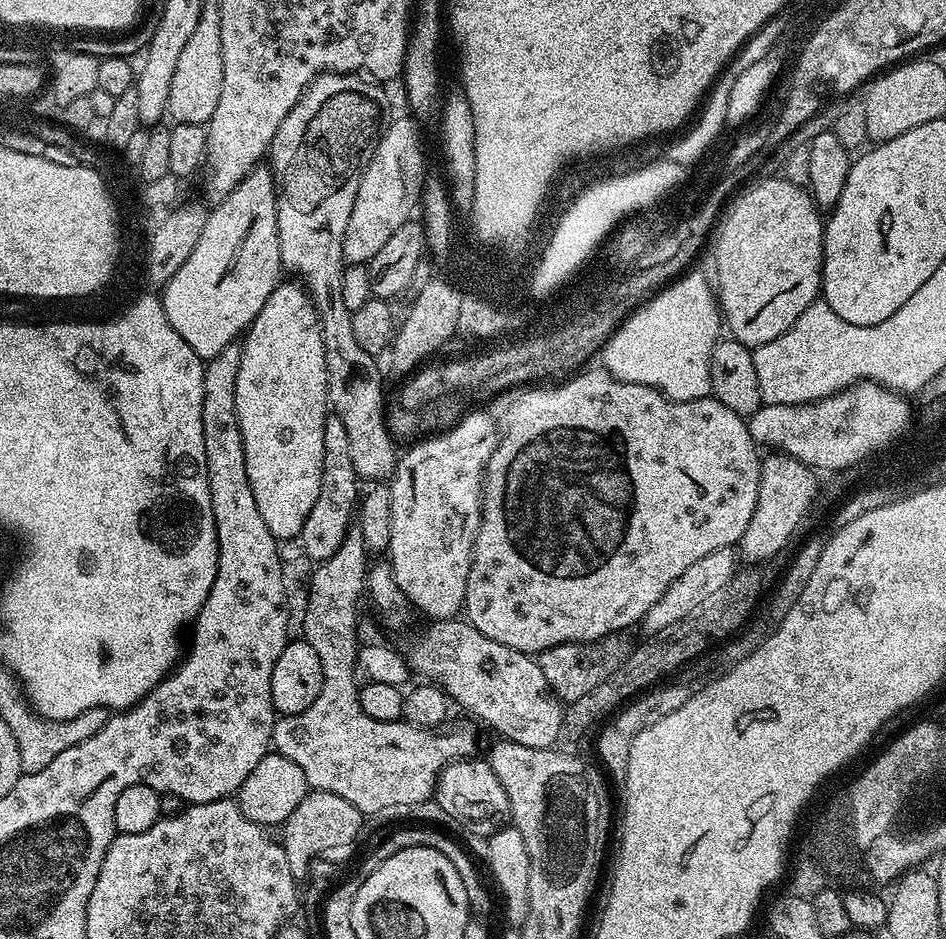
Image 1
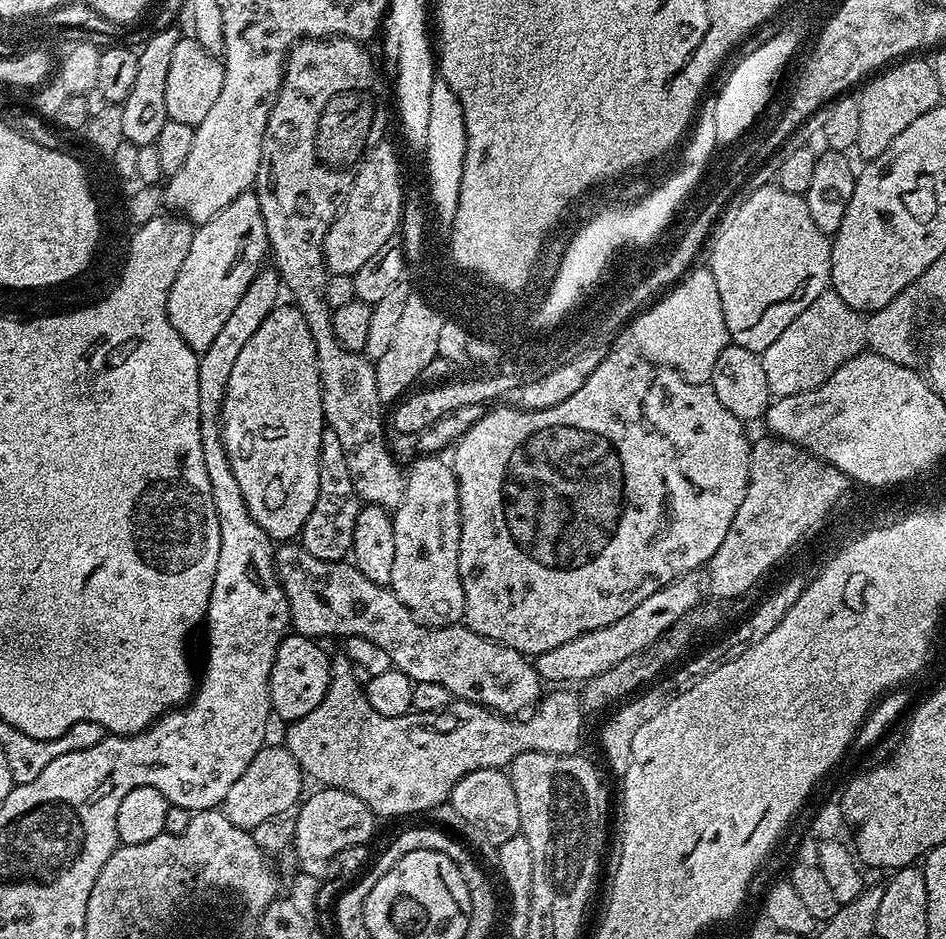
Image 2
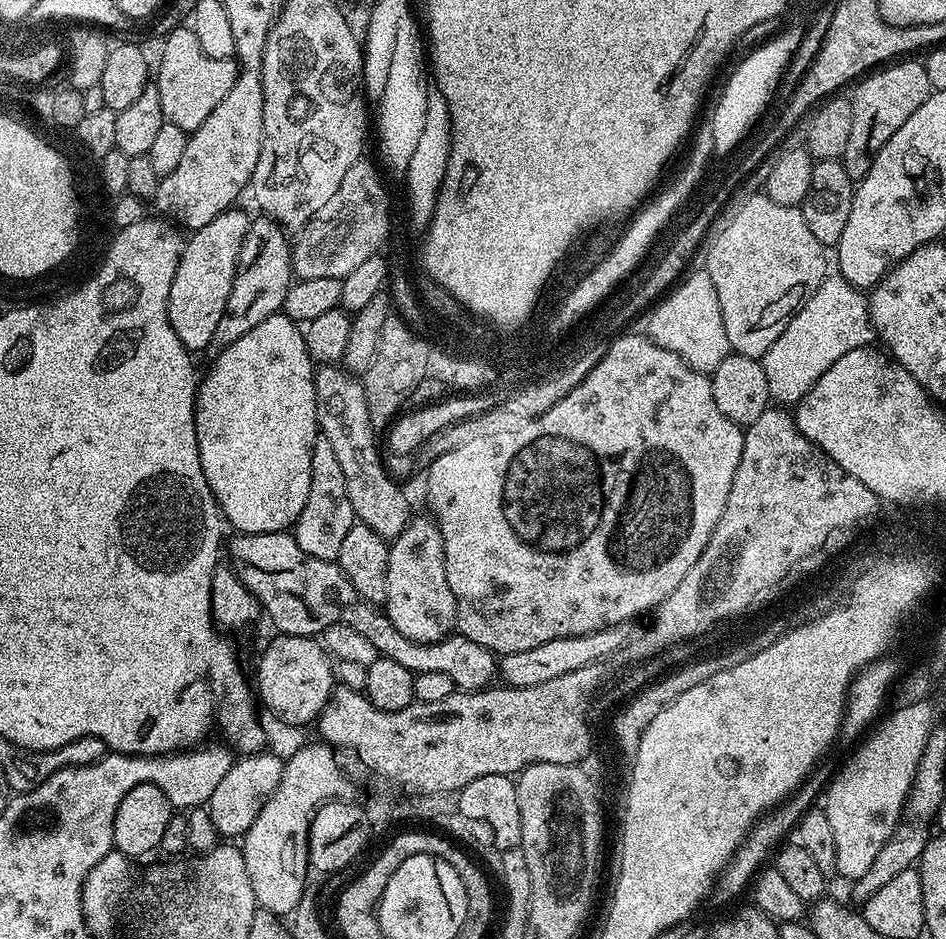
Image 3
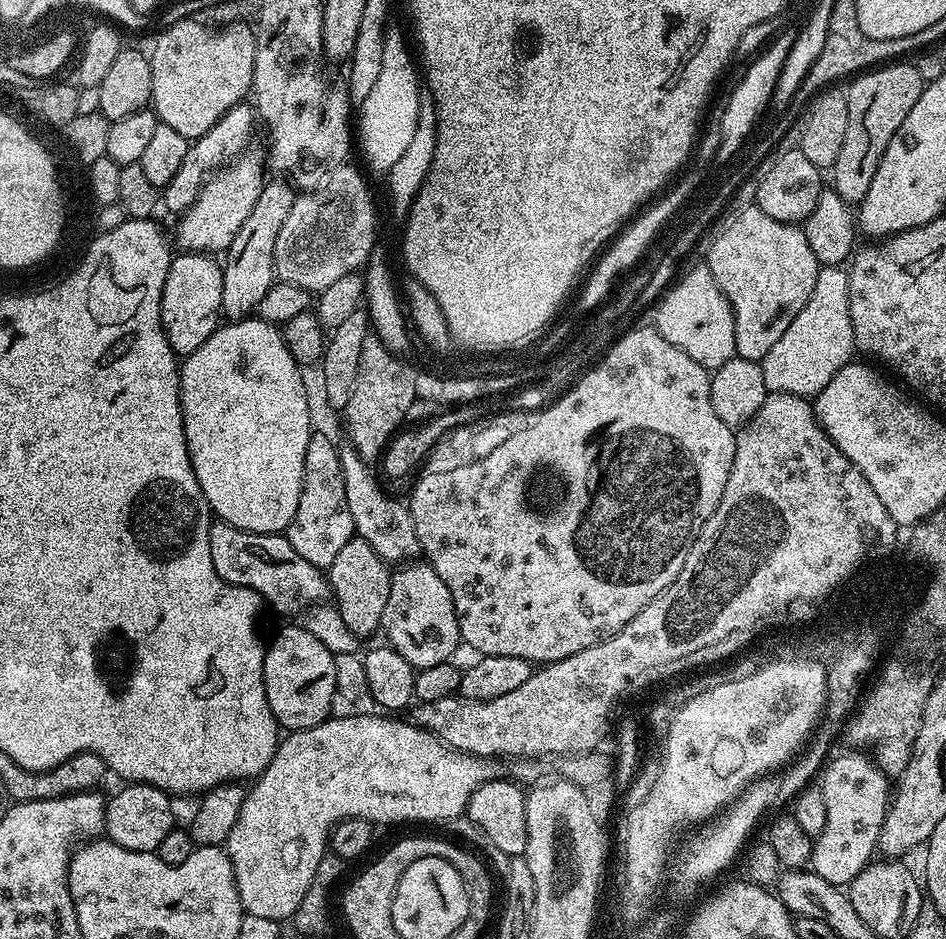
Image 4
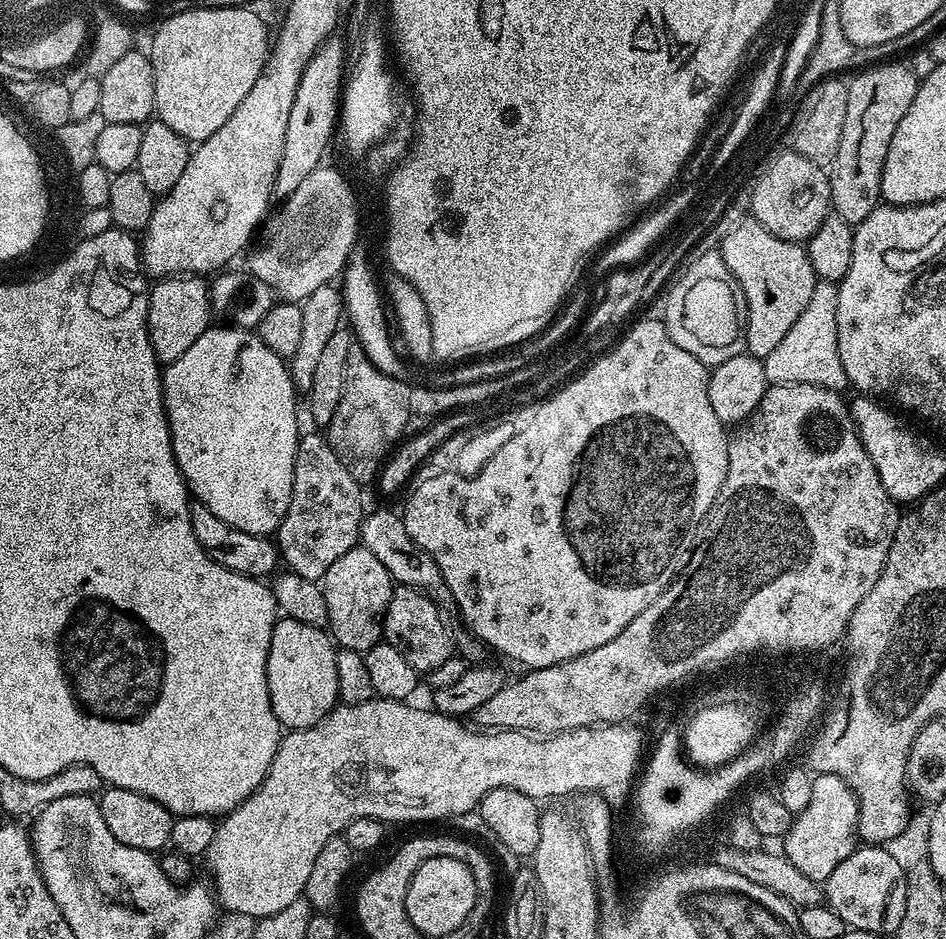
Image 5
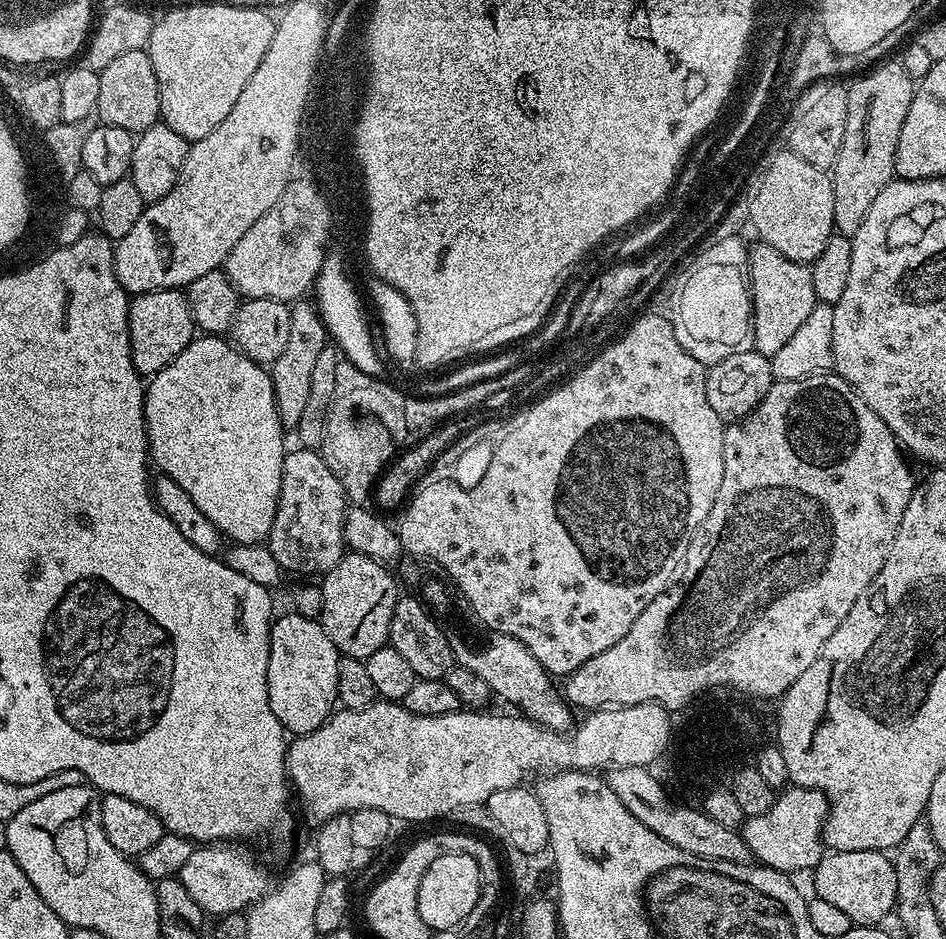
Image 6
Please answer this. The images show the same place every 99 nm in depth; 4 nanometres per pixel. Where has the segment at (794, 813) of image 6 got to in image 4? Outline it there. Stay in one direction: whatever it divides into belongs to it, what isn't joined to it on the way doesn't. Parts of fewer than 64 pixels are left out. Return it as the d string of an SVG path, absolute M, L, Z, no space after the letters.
M849 751L849 756L840 756L829 759L822 772L824 781L819 785L822 794L826 798L826 826L822 834L815 837L812 846L811 871L816 872L826 882L837 886L847 886L851 884L861 870L873 859L872 851L877 851L880 843L880 831L882 822L888 813L890 803L890 780L885 776L867 755L859 751Z

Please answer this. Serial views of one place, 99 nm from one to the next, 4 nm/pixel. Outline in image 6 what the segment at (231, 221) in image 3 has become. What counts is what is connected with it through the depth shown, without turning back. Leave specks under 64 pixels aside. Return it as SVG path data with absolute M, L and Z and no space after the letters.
M167 288L161 292L142 292L131 297L128 305L128 333L130 334L130 358L141 377L151 378L162 371L197 335L192 311L183 291Z

